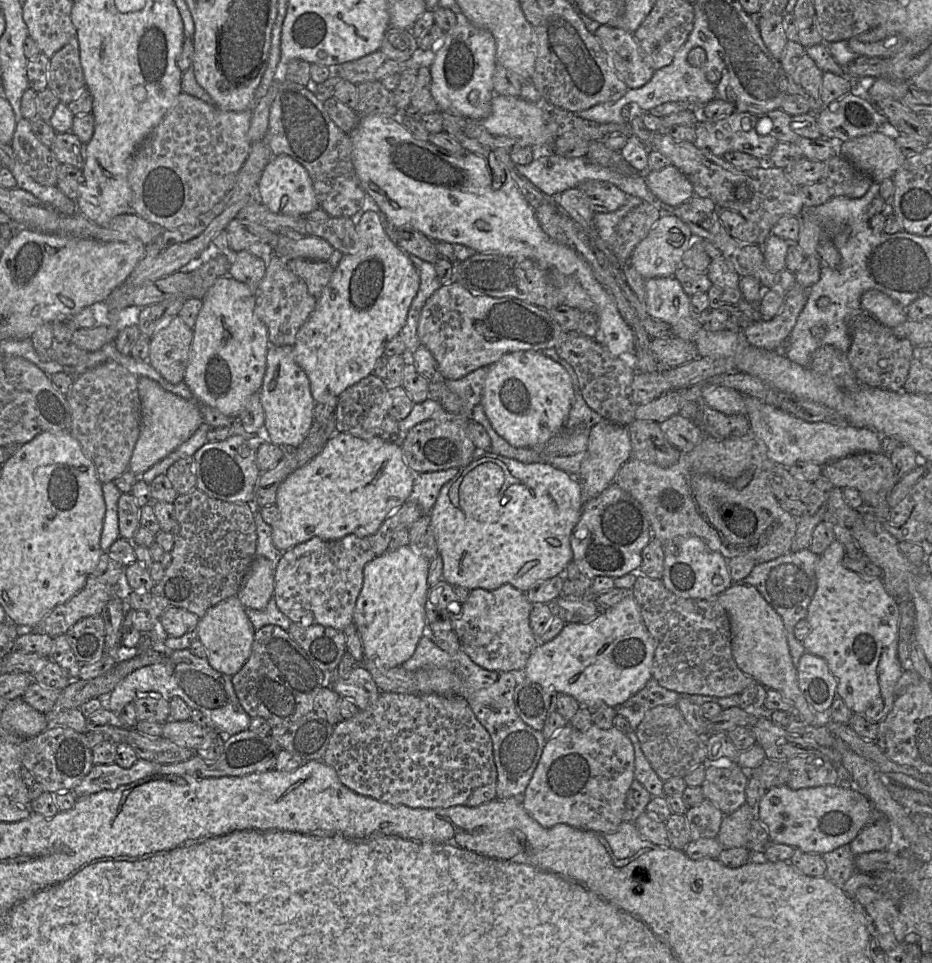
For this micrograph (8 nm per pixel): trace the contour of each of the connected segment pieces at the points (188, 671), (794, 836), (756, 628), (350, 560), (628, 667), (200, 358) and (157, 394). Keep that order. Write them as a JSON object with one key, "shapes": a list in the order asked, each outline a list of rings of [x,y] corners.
{"shapes":[[[[195,630],[186,633],[182,637],[168,637],[165,642],[154,643],[152,649],[160,653],[169,653],[167,657],[159,663],[141,667],[127,675],[107,696],[105,706],[114,713],[118,714],[126,704],[132,703],[139,695],[160,694],[167,700],[170,700],[173,697],[180,697],[187,703],[191,710],[197,709],[201,711],[209,720],[210,726],[224,736],[231,736],[247,730],[252,718],[243,709],[237,698],[232,684],[232,676],[216,671],[211,667],[207,659],[200,658],[188,650],[191,643],[197,638],[198,635]]],[[[787,785],[777,786],[766,791],[760,800],[758,811],[758,819],[767,828],[770,841],[792,846],[805,853],[821,855],[849,844],[868,823],[884,815],[876,811],[869,799],[860,792],[838,785],[799,790],[792,790]]],[[[733,583],[717,597],[726,610],[731,628],[731,650],[737,666],[766,689],[774,689],[791,701],[794,711],[805,724],[818,726],[817,713],[803,699],[797,671],[790,655],[784,624],[780,615],[751,585]]],[[[354,534],[333,541],[313,537],[292,547],[283,552],[275,571],[277,607],[295,624],[319,624],[343,631],[353,622],[356,601],[363,586],[364,567],[375,557],[368,537]]],[[[630,592],[611,608],[601,610],[592,620],[584,623],[566,623],[551,641],[538,644],[523,670],[529,681],[574,697],[581,706],[591,710],[607,705],[618,706],[640,691],[652,678],[654,642],[644,625],[638,605]]],[[[228,274],[216,279],[202,301],[183,381],[200,402],[238,420],[248,398],[262,388],[270,346],[268,330],[255,314],[255,293]]],[[[146,376],[140,377],[138,393],[140,398],[140,433],[131,456],[129,471],[140,477],[154,464],[188,440],[205,422],[198,405],[165,390],[153,379]]]]}

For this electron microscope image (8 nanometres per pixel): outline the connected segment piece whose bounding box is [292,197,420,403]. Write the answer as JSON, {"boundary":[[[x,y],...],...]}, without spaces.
{"boundary":[[[370,197],[368,198],[367,204],[362,207],[362,210],[364,213],[359,223],[356,225],[356,232],[360,239],[360,251],[356,254],[343,255],[328,285],[317,299],[313,312],[298,331],[295,343],[292,346],[294,360],[307,374],[310,381],[311,394],[316,403],[328,400],[332,396],[339,397],[347,388],[373,373],[377,360],[384,356],[386,344],[401,332],[406,322],[411,303],[419,289],[420,277],[415,266],[410,260],[409,255],[396,246],[386,234],[381,224],[380,212],[378,212],[376,204]]]}

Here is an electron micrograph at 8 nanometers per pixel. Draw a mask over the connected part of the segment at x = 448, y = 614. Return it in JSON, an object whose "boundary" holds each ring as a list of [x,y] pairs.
{"boundary":[[[444,580],[429,588],[425,613],[427,628],[432,634],[450,631],[460,615],[462,603],[454,591],[454,587]]]}

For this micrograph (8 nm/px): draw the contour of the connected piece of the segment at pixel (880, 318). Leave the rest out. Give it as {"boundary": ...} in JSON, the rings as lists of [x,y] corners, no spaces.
{"boundary":[[[879,290],[866,291],[861,296],[861,308],[880,324],[890,329],[908,320],[906,308]]]}

